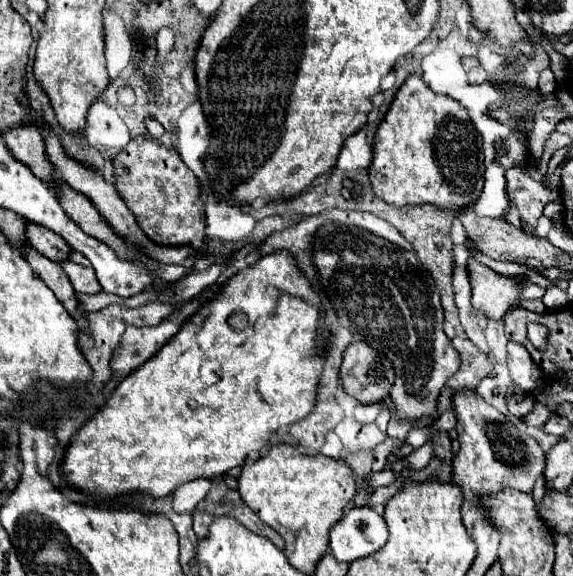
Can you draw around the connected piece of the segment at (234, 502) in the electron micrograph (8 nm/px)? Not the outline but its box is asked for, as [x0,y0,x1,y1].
[193,481,285,551]

